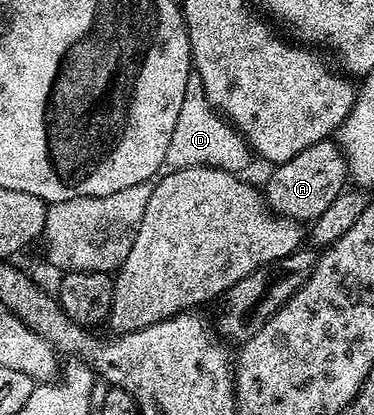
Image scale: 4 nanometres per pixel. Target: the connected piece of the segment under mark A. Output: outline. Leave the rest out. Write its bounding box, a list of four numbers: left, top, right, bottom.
[262,139,350,223]

